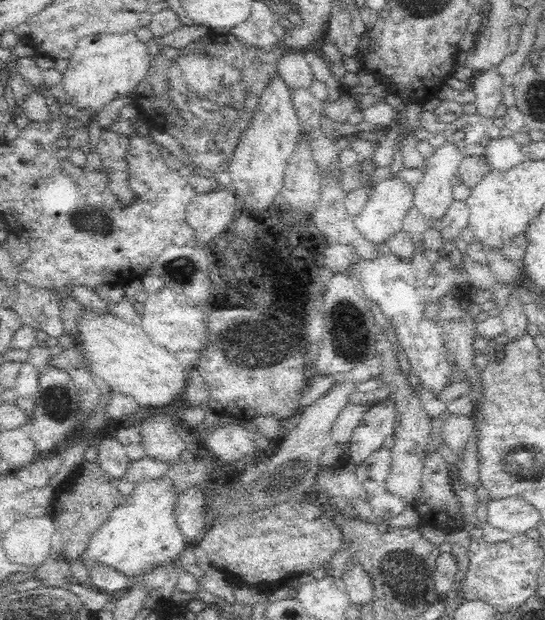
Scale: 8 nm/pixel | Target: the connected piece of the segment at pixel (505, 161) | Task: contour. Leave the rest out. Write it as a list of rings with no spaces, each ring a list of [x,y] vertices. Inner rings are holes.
[[[501,136],[491,140],[483,157],[493,169],[502,172],[511,170],[516,167],[516,164],[521,164],[524,161],[520,144],[516,143],[511,136]]]

